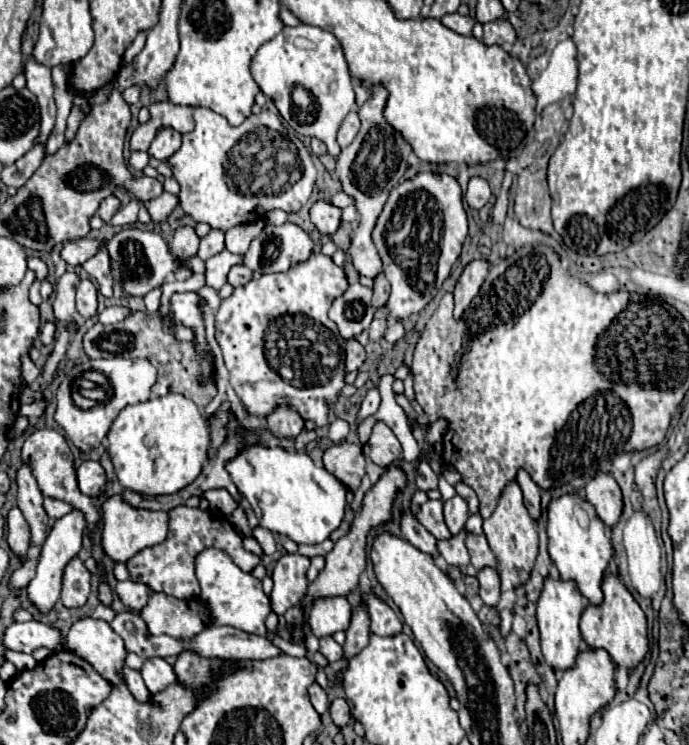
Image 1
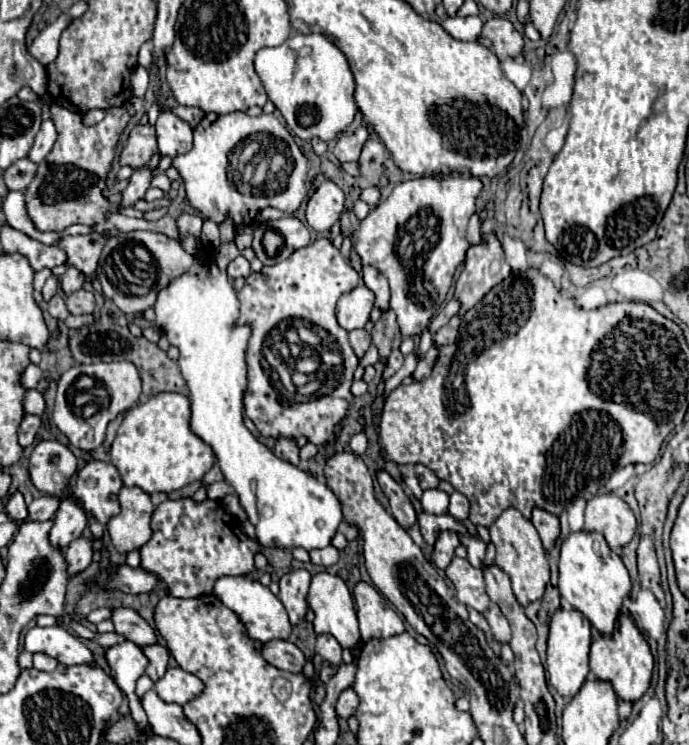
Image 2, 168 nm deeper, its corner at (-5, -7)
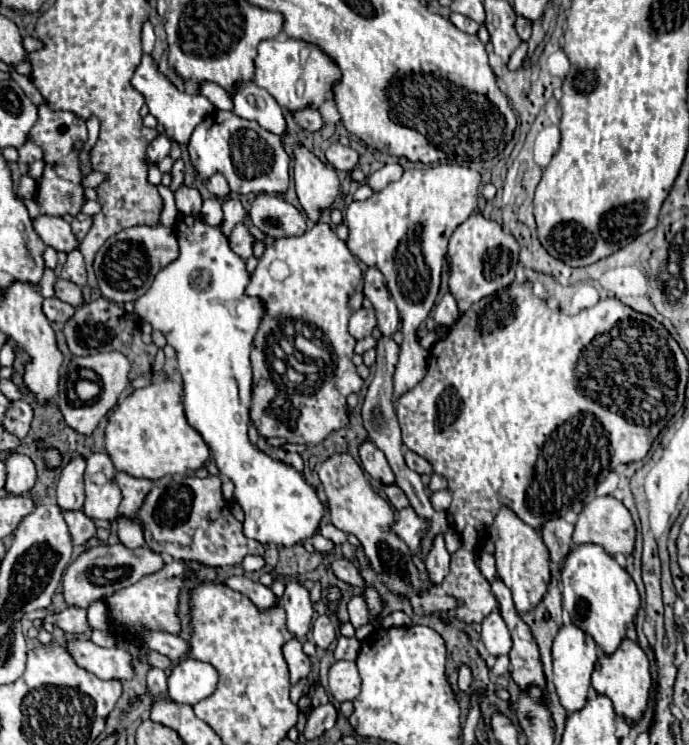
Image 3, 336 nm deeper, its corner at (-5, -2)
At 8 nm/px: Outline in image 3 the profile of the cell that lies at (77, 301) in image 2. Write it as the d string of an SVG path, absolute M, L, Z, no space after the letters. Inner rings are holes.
M59 278L57 284L55 284L55 296L57 296L59 300L63 300L63 302L75 306L75 308L79 308L79 306L83 304L81 288L75 286L75 284L69 282L69 280L63 280L63 278Z

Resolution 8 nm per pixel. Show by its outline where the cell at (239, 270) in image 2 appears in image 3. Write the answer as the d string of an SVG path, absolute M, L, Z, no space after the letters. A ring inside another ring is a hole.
M243 222L233 228L233 232L229 236L229 246L243 260L253 256L253 236L249 234L249 230L247 230L247 226Z

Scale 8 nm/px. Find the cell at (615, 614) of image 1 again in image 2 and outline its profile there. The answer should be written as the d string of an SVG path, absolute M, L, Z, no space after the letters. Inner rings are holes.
M625 613L619 615L613 635L609 635L609 637L595 635L589 657L591 657L589 663L591 663L593 675L599 681L609 681L619 699L633 703L633 701L641 699L645 695L645 691L649 689L651 673L653 673L653 655L631 615L625 615Z

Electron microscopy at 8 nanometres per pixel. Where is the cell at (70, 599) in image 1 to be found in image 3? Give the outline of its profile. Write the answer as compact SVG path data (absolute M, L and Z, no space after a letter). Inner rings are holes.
M67 512L63 516L65 516L65 522L69 526L69 534L71 534L75 546L81 546L89 538L95 536L95 524L93 524L93 520L87 518L83 512Z

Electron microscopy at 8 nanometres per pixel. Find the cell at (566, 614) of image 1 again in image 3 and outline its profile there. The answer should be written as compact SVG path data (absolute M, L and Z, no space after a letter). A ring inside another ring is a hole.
M575 624L561 626L561 630L557 632L557 636L553 640L553 684L557 688L563 708L567 712L575 712L575 710L583 708L587 694L589 694L591 672L593 672L595 662L597 662L595 640Z

